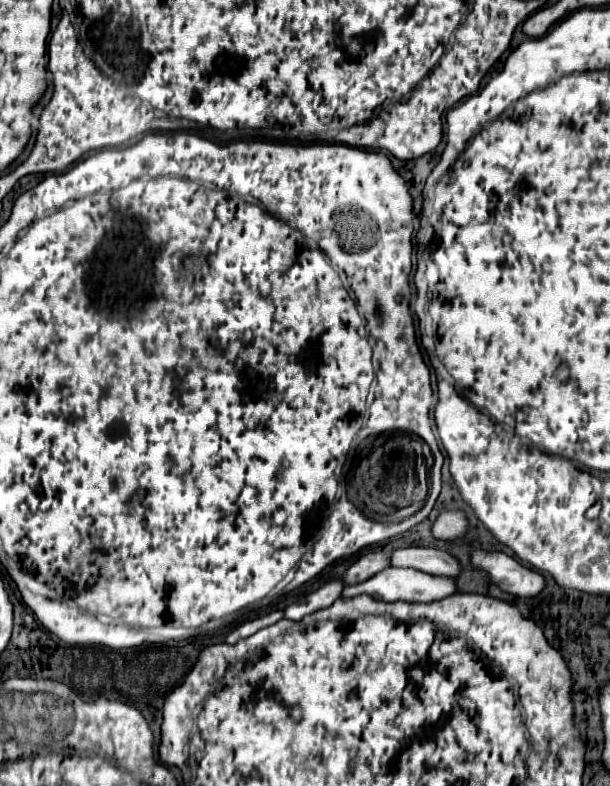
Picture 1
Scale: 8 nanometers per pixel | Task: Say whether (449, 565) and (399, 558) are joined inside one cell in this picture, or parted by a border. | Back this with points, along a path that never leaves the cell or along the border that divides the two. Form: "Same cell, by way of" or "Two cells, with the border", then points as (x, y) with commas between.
Same cell, by way of (424, 562)

